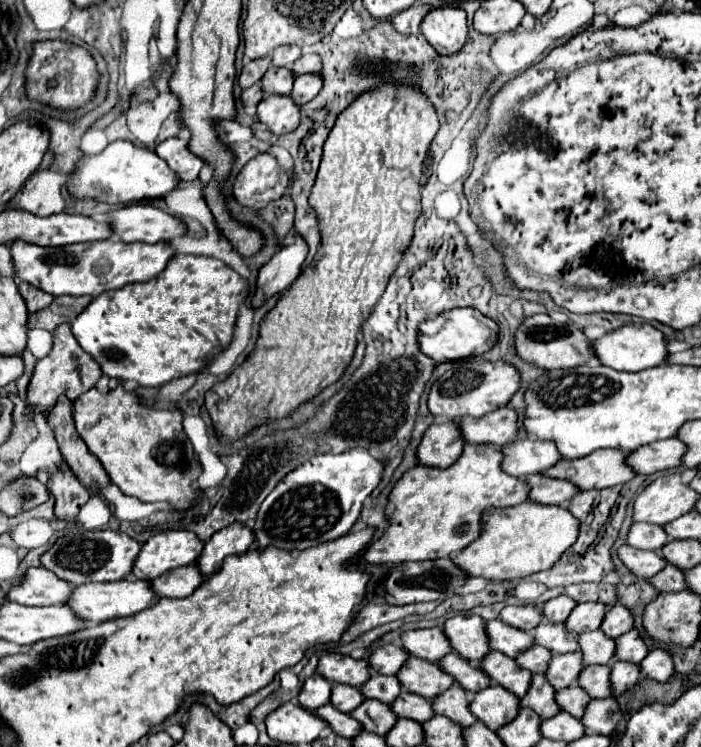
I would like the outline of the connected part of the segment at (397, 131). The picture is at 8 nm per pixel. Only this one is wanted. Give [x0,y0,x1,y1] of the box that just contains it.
[206,84,438,442]

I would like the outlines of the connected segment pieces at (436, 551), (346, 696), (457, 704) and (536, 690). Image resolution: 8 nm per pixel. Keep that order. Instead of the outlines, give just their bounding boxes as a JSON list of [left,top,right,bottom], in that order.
[[362,444,528,564],[330,684,366,712],[432,684,476,726],[520,674,560,718]]

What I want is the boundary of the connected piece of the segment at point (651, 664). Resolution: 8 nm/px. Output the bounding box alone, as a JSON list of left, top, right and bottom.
[642,648,674,682]

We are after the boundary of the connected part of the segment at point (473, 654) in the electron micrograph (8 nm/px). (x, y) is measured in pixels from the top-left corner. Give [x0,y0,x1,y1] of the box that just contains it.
[444,614,492,664]

